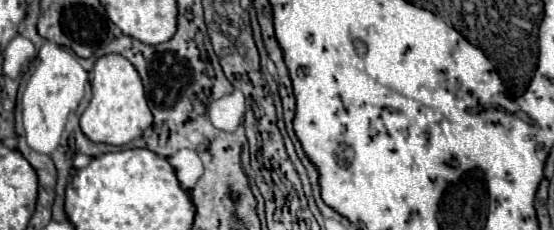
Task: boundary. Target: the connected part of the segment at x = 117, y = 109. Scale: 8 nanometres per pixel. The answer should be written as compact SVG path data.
M103 55L101 59L97 59L91 71L91 87L93 87L91 103L81 115L81 129L91 141L119 147L141 137L143 131L151 127L153 115L147 105L143 83L129 59L121 55Z

